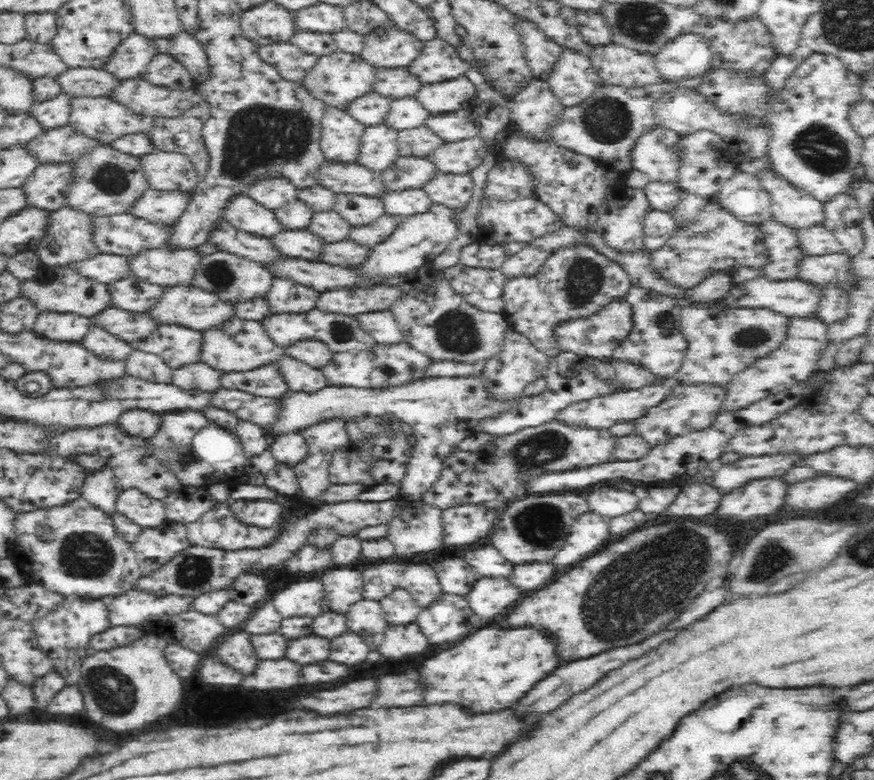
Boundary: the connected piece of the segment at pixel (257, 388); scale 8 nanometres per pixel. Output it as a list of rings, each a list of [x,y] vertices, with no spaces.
[[[278,362],[268,363],[252,370],[225,372],[220,382],[224,388],[266,398],[282,398],[286,392],[291,391],[278,367]]]

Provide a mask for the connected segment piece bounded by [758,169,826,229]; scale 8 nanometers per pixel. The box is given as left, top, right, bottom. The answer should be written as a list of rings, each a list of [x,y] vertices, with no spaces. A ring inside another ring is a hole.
[[[772,170],[758,176],[761,186],[771,197],[773,219],[791,229],[812,228],[826,220],[825,204],[794,189]]]

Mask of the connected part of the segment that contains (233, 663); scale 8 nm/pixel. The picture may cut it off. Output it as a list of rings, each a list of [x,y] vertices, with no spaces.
[[[246,632],[226,636],[220,642],[218,650],[212,652],[212,658],[218,658],[220,662],[224,662],[224,665],[228,665],[242,674],[252,672],[259,662]]]

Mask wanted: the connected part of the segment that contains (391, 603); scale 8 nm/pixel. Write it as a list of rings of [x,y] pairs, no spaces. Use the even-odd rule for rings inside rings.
[[[397,585],[379,603],[385,619],[390,625],[412,624],[424,608],[412,598],[412,595],[402,586]]]

